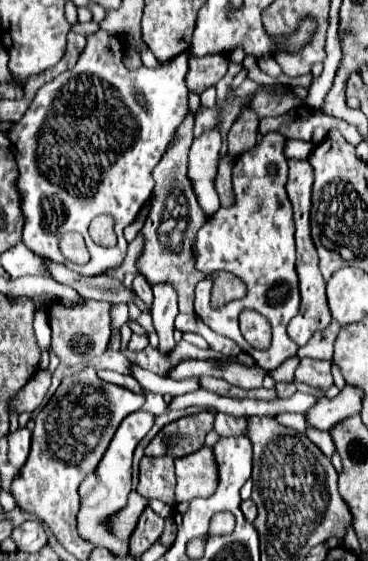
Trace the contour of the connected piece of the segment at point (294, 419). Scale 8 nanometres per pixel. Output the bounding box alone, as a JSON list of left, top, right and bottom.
[275,414,307,432]

